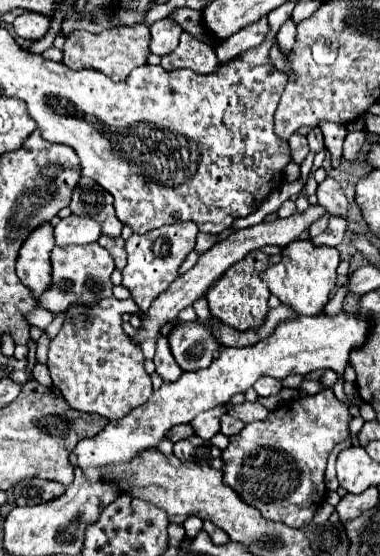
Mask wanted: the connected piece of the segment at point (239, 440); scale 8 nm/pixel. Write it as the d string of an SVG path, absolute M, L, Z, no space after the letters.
M324 389L316 395L300 397L296 401L280 405L276 411L272 411L264 421L248 423L238 435L230 437L230 445L222 451L224 459L224 481L236 489L236 493L260 509L264 519L282 521L288 527L304 527L312 521L314 511L324 503L326 499L326 483L324 483L324 469L330 451L340 441L346 441L350 437L350 409L346 403L336 399L332 389Z

